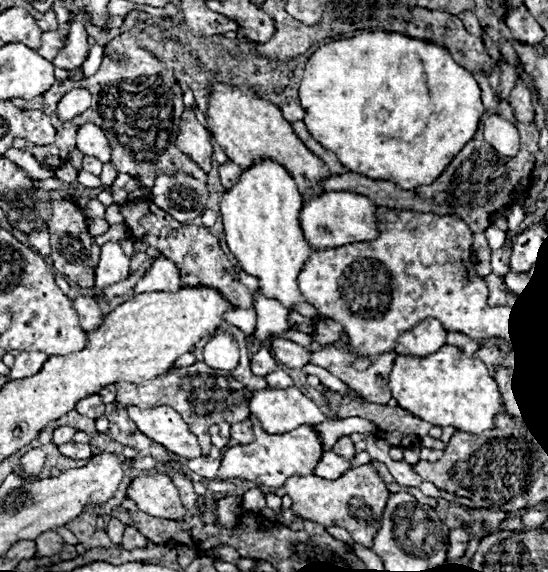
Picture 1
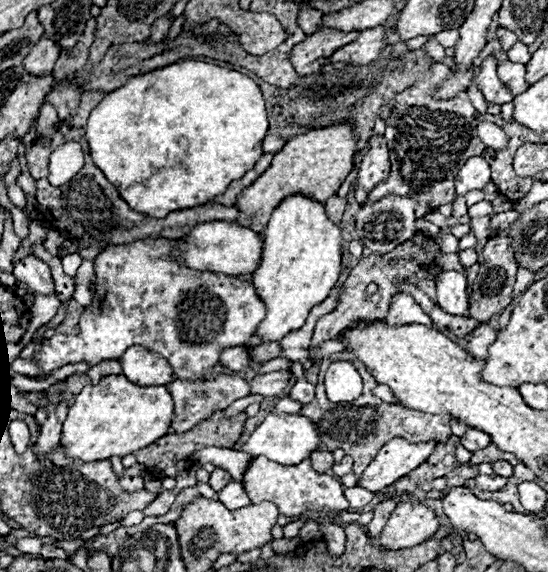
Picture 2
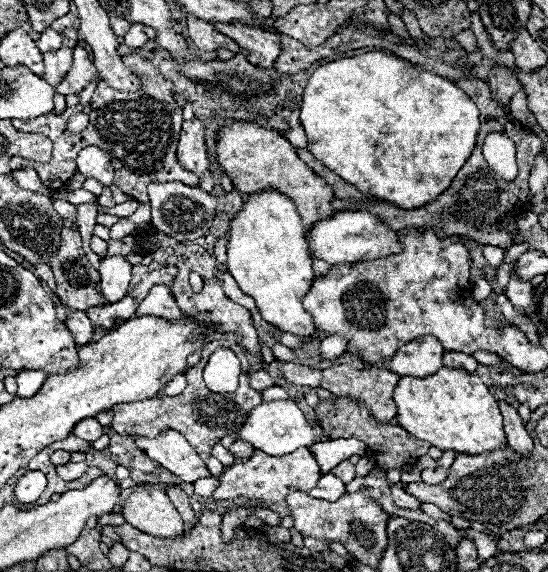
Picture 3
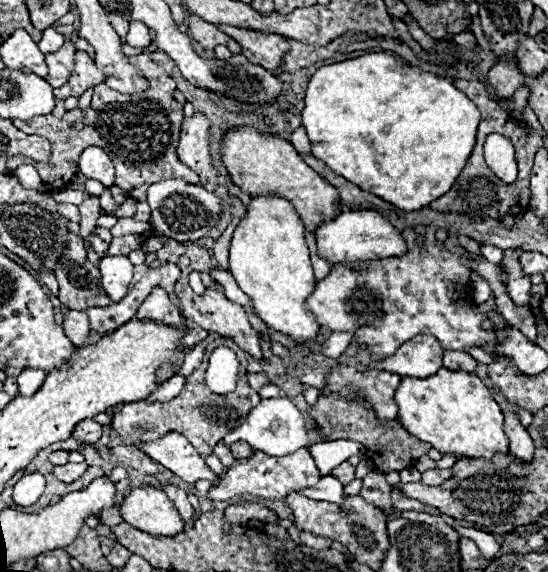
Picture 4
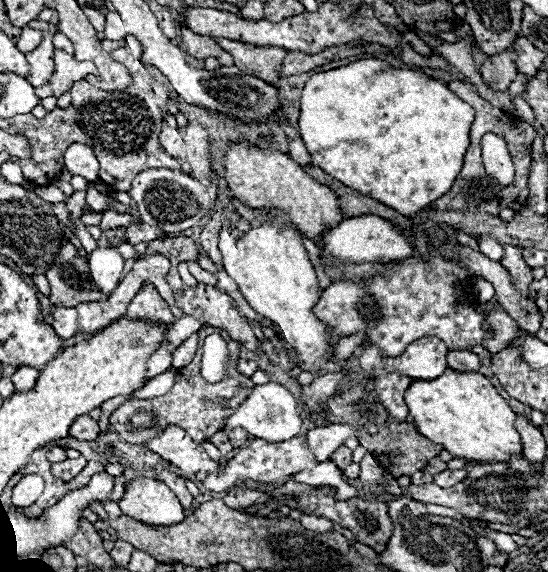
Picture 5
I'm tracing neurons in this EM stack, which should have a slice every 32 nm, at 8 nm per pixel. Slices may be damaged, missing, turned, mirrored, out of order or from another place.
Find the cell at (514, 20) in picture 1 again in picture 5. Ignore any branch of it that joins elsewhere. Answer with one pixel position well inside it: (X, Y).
(526, 57)

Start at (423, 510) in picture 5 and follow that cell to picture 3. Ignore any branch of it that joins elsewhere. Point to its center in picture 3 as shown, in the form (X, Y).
(401, 499)

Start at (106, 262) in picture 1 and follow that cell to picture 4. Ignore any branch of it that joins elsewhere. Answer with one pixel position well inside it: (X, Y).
(116, 271)

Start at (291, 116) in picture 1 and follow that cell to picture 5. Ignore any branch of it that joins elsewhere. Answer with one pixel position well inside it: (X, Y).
(296, 152)

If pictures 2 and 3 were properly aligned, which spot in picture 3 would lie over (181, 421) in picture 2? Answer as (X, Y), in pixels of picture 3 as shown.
(383, 412)

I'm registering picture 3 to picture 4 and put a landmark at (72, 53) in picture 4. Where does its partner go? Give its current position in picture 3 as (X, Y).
(72, 53)

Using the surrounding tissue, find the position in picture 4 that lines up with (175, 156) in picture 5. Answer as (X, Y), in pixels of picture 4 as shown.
(192, 165)

